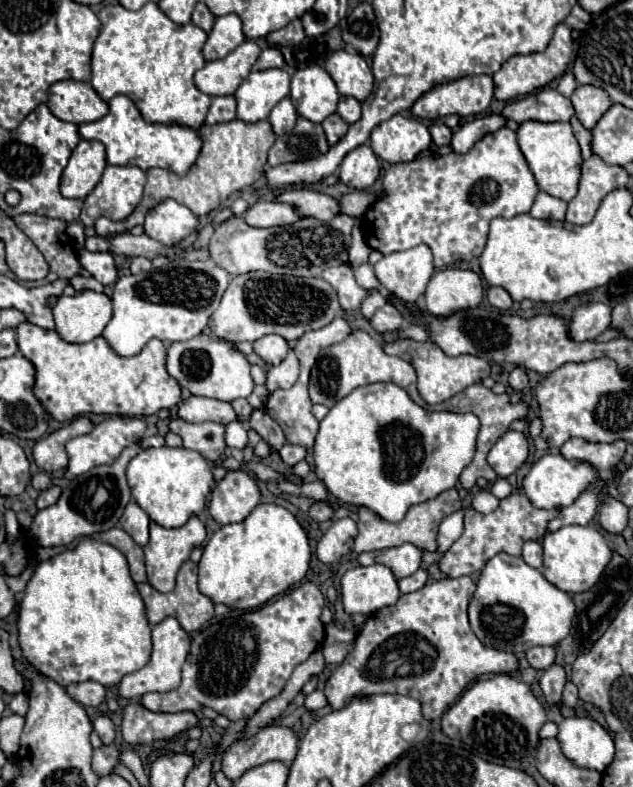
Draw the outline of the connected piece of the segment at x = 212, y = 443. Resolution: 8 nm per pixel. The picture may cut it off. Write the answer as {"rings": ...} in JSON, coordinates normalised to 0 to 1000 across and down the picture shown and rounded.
{"rings":[[[272,532],[269,548],[288,555],[291,568],[303,568],[329,586],[348,586],[357,573],[357,563],[354,563],[357,540],[351,537],[335,537],[335,535],[294,537],[288,532]]]}

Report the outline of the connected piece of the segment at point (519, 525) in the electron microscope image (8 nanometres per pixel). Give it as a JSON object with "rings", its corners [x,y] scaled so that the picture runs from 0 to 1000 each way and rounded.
{"rings":[[[809,626],[806,632],[793,634],[790,644],[771,654],[761,654],[749,647],[736,647],[733,677],[698,705],[695,726],[708,733],[730,733],[730,731],[746,731],[746,728],[761,726],[768,713],[777,710],[790,700],[821,708],[825,693],[831,687],[853,687],[866,677],[863,667],[875,654],[878,654],[878,647],[850,647],[837,639],[837,634],[828,626]]]}

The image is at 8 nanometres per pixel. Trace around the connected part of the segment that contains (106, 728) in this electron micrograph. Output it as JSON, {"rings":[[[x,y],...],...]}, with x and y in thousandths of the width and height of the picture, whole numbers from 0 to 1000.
{"rings":[[[158,909],[158,911],[152,911],[148,914],[148,929],[155,931],[155,936],[161,939],[161,944],[164,947],[174,947],[177,942],[180,942],[180,919],[177,919],[177,914],[174,911],[167,911],[167,909]]]}

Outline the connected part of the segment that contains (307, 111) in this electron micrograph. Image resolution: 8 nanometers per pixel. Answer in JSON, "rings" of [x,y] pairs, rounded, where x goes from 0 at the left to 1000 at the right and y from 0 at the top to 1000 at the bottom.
{"rings":[[[490,83],[461,95],[458,126],[471,146],[493,156],[509,156],[518,146],[531,144],[537,121],[524,100],[518,100],[518,93],[506,83]]]}

